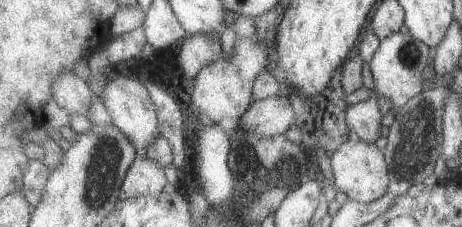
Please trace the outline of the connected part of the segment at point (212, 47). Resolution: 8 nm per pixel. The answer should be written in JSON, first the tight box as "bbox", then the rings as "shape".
{"bbox":[179,33,220,80],"shape":[[[220,33],[196,34],[186,39],[179,53],[184,75],[194,80],[203,67],[209,66],[218,57],[219,45]]]}

